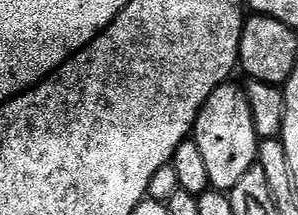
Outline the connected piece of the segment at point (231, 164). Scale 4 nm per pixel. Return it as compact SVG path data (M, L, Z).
M234 82L220 85L210 95L208 102L204 102L204 106L194 123L192 138L196 142L196 146L200 146L200 154L203 156L208 170L211 189L229 193L230 188L236 186L236 182L240 182L240 178L244 178L244 174L248 174L248 170L258 159L258 145L260 141L256 134L256 126L252 122L252 108L248 106L245 87L238 85L237 88Z

